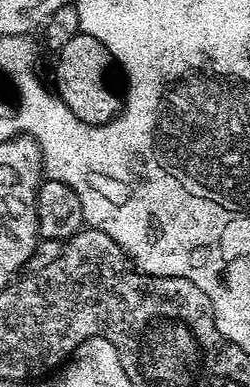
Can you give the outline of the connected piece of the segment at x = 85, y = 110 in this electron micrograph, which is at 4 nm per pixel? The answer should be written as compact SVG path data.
M77 33L71 40L64 44L61 50L56 51L57 63L53 66L53 82L57 97L67 104L67 108L83 124L98 126L110 122L116 114L121 113L123 98L120 93L113 91L113 86L108 82L109 58L111 52L104 42L95 40L95 36Z

